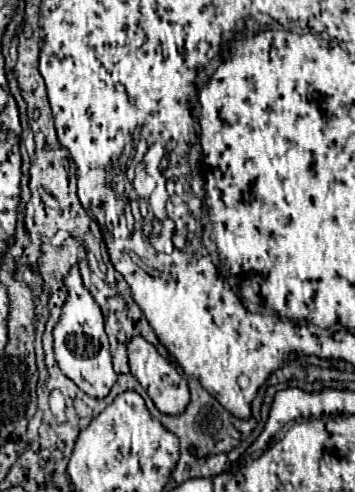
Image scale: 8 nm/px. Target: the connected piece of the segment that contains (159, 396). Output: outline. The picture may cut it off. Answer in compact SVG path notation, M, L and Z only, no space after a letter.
M140 335L132 337L128 341L128 361L130 361L132 375L140 381L140 385L150 395L150 399L154 401L154 405L158 407L158 411L162 411L166 415L180 415L186 409L186 405L190 403L190 391L188 391L186 379L180 377L180 373L176 371L176 367L168 359L164 359L156 351L156 347L152 343L148 343Z

